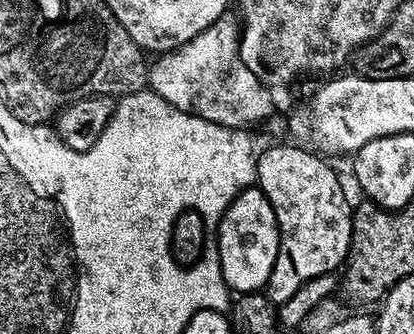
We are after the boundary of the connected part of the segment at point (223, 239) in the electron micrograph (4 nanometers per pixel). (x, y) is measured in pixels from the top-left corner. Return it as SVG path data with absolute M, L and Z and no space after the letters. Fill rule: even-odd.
M250 185L236 195L215 230L214 249L229 290L240 296L263 291L270 280L270 272L274 272L274 260L280 247L280 229L274 208L260 191L259 185Z

